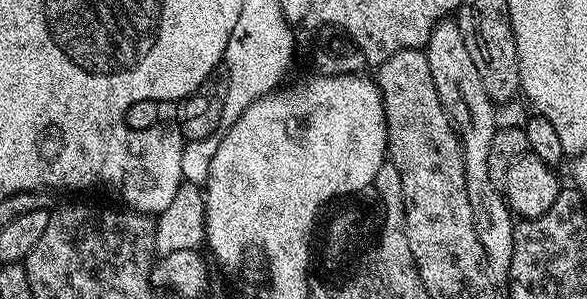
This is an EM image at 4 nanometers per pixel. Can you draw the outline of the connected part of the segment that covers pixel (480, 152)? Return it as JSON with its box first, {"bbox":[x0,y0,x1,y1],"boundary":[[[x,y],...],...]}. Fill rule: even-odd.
{"bbox":[423,18,515,281],"boundary":[[[456,18],[439,20],[423,50],[427,65],[431,65],[431,81],[435,81],[435,93],[439,93],[439,101],[443,101],[443,109],[449,114],[449,121],[461,141],[467,197],[471,201],[475,233],[479,233],[479,245],[483,245],[485,250],[489,274],[497,281],[508,280],[515,216],[505,202],[502,188],[491,181],[491,173],[487,169],[491,137],[495,137],[498,129],[495,104],[487,97],[487,89],[483,89],[483,80],[475,69],[475,61],[471,61],[471,53],[467,53],[467,45],[463,42],[463,33],[459,33]]]}

